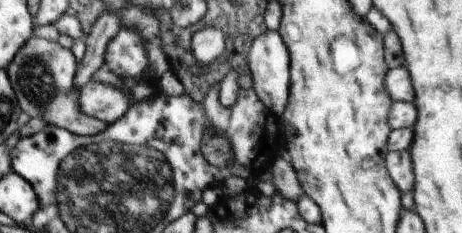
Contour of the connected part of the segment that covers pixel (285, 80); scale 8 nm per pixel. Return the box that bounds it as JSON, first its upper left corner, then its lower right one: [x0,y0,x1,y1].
[248,30,290,117]

